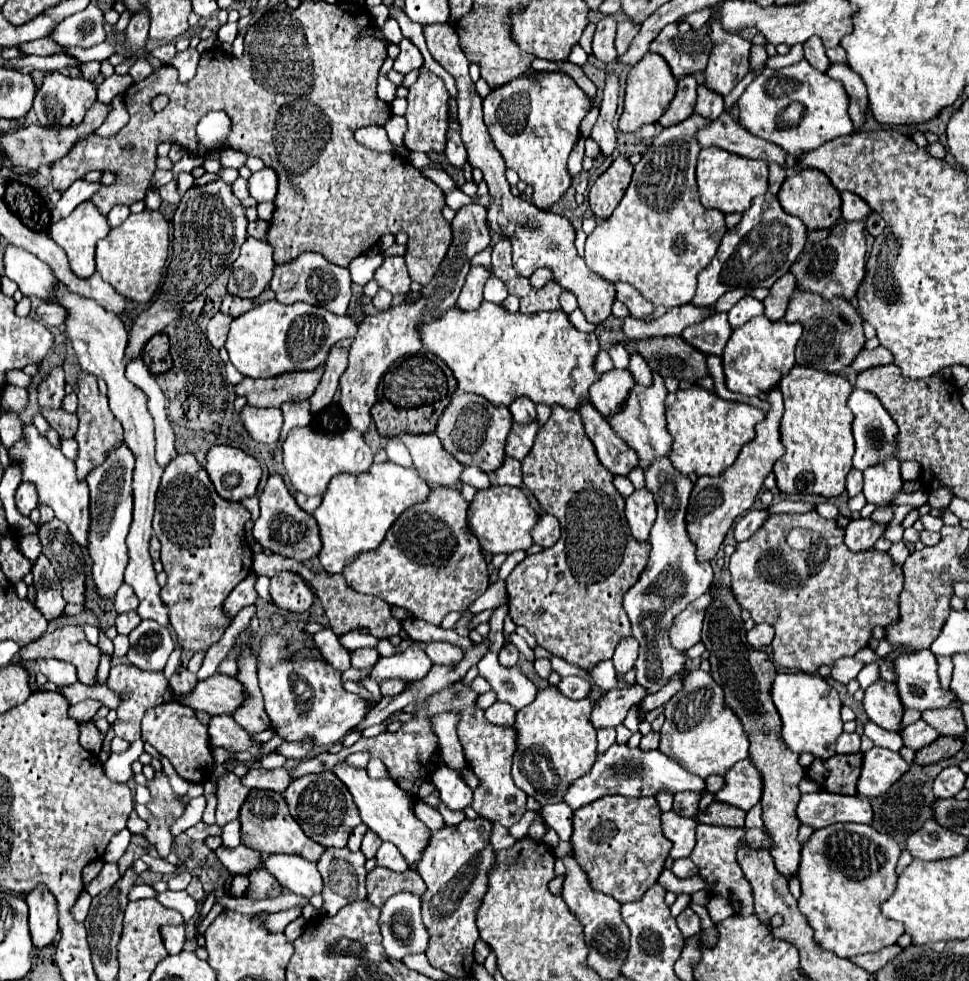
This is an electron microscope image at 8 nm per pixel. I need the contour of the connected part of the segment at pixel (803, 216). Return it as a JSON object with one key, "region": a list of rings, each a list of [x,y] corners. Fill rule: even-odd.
{"region":[[[802,168],[796,174],[786,176],[780,192],[778,192],[778,200],[782,204],[782,208],[792,214],[798,216],[808,230],[826,230],[832,228],[840,218],[842,218],[842,198],[840,192],[832,186],[832,182],[828,180],[828,176],[820,170],[812,170],[812,168]]]}

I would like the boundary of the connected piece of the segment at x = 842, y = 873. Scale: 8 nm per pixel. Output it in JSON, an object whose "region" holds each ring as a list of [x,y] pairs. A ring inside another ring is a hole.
{"region":[[[832,824],[814,830],[808,844],[802,846],[798,878],[802,896],[798,910],[814,930],[814,940],[840,958],[854,958],[868,952],[880,952],[898,942],[904,926],[882,916],[880,904],[896,888],[896,864],[902,848],[868,824]]]}

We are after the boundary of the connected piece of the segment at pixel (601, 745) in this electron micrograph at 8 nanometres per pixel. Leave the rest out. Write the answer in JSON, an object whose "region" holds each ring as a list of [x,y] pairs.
{"region":[[[602,728],[598,730],[598,750],[604,750],[606,746],[610,748],[616,740],[616,732],[612,728]]]}

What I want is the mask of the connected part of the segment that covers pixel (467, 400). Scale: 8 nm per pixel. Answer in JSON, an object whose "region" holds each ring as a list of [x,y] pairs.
{"region":[[[458,394],[450,400],[444,414],[438,420],[436,436],[442,446],[464,466],[478,466],[484,472],[494,472],[504,460],[506,436],[512,428],[512,414],[506,406],[488,404],[482,396],[476,394]]]}

